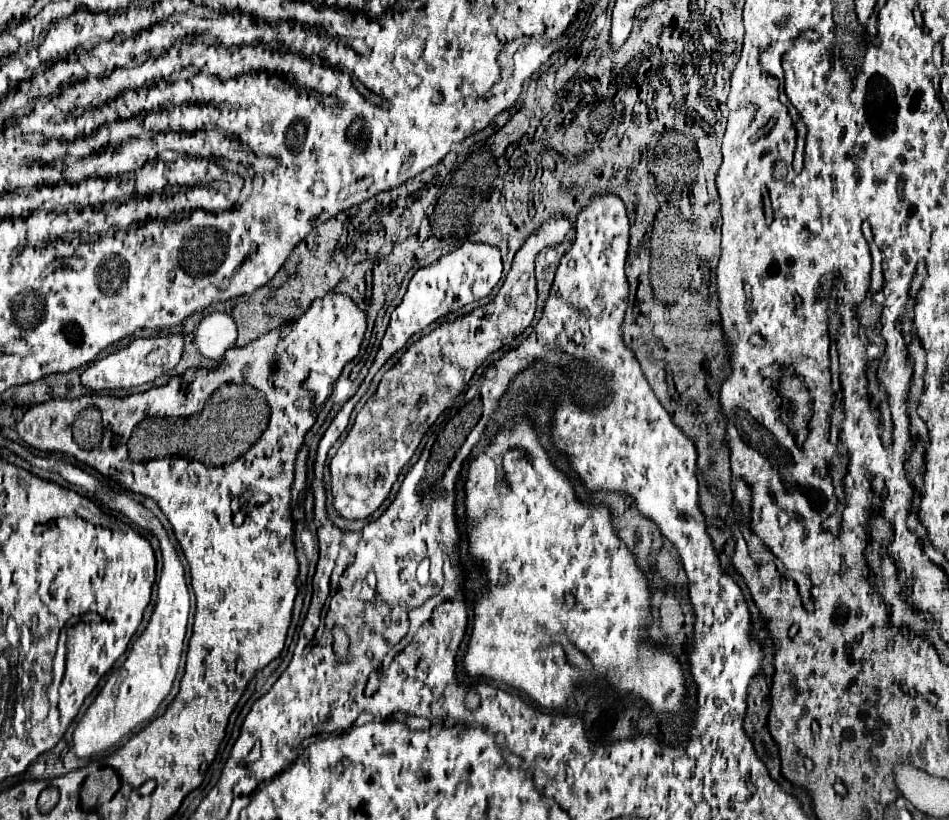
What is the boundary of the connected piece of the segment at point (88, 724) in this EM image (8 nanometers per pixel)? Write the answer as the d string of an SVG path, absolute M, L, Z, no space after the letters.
M101 492L101 500L111 510L125 514L133 524L147 528L151 534L155 534L159 538L161 552L163 552L163 572L157 582L157 606L153 610L149 626L135 640L123 668L115 670L109 676L109 680L97 694L95 702L87 708L83 718L77 722L77 728L73 732L73 752L79 758L91 758L95 754L109 750L125 734L129 734L135 726L153 718L159 704L171 692L173 680L177 676L181 652L183 652L187 616L189 616L189 590L187 590L187 580L185 580L185 568L175 552L173 542L169 540L167 530L159 522L159 518L155 518L155 514L151 510L147 510L145 506L141 506L139 502L135 502L133 498L129 498L125 494Z

